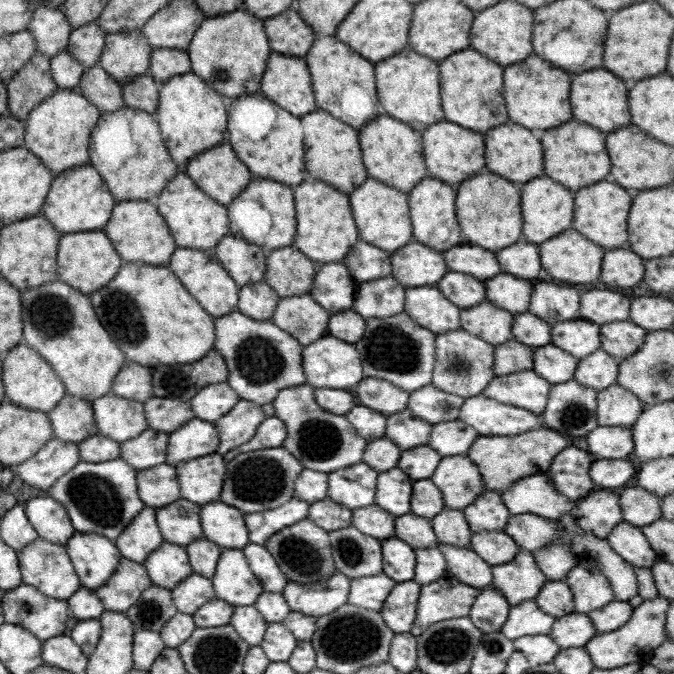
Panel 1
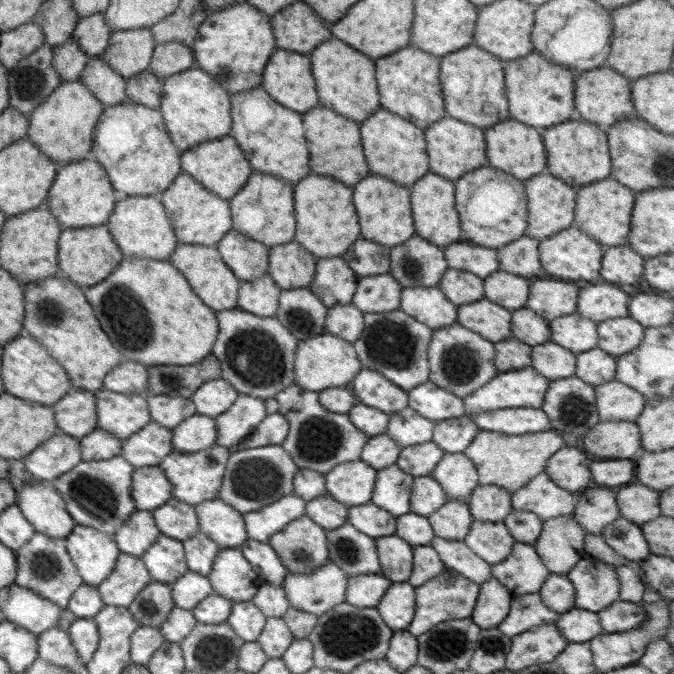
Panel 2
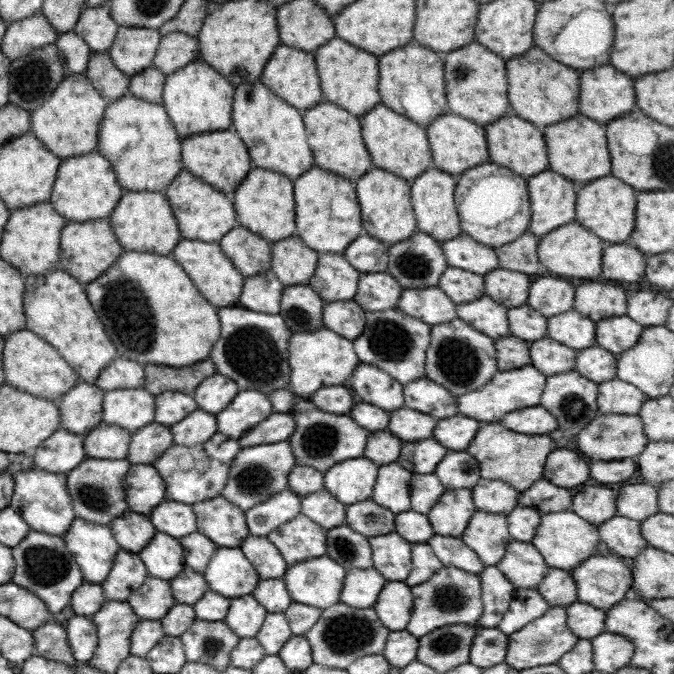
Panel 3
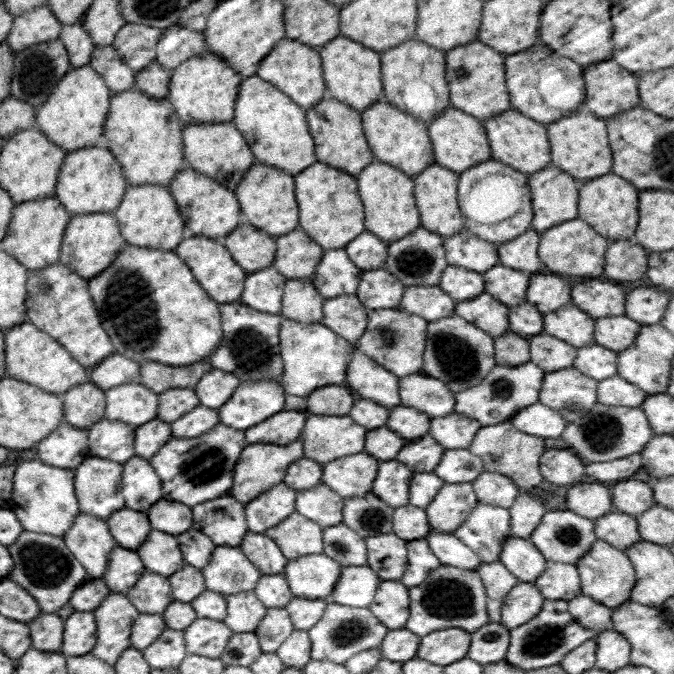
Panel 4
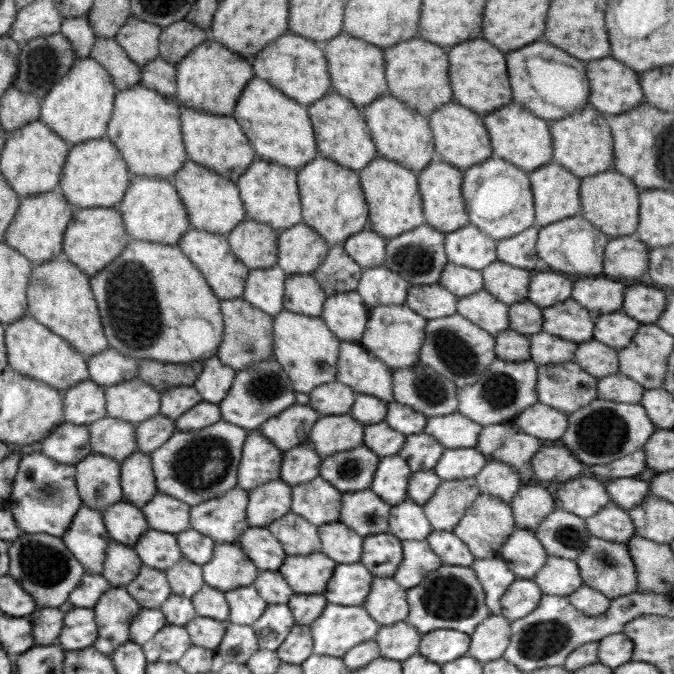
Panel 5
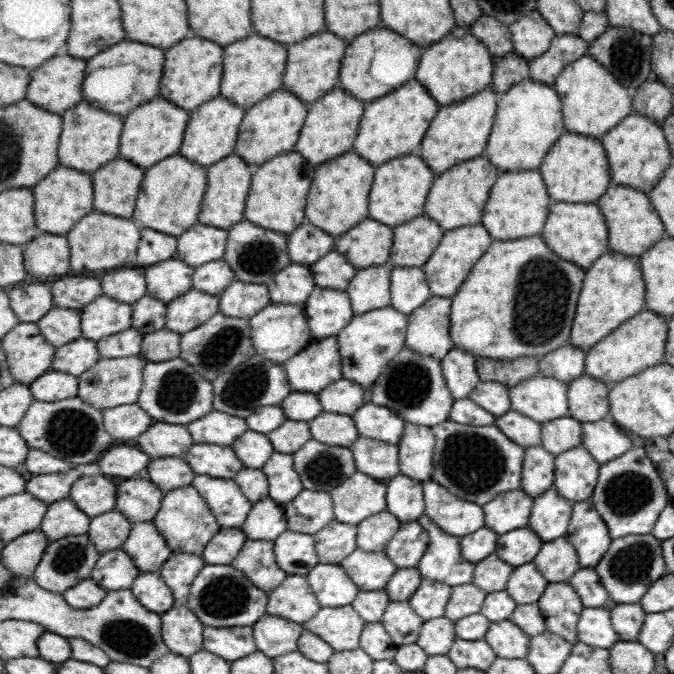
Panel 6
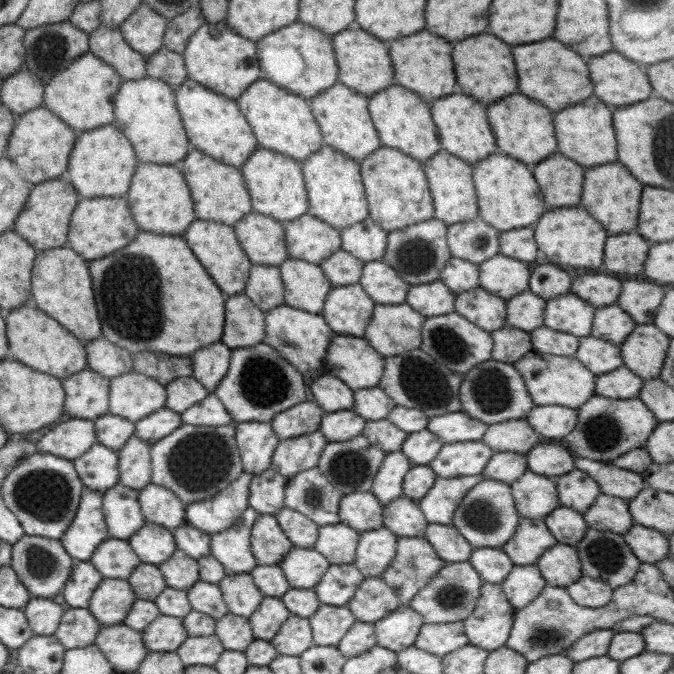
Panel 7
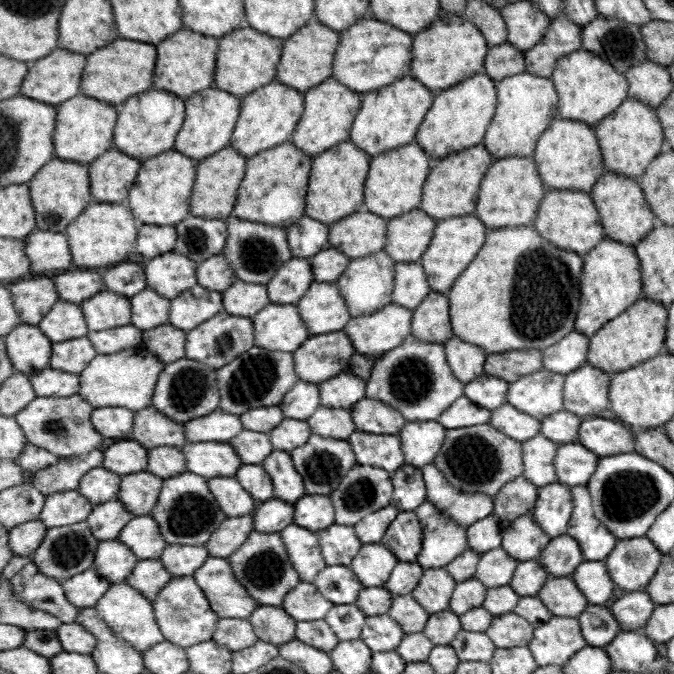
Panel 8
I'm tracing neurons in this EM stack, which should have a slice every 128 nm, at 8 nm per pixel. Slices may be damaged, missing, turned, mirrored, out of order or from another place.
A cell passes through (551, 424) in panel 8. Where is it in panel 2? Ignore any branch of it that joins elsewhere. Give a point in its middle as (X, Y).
(99, 446)

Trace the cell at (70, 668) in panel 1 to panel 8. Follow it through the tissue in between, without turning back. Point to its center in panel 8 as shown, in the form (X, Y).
(632, 610)

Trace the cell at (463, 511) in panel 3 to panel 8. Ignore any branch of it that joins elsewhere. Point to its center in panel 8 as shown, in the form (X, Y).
(235, 502)

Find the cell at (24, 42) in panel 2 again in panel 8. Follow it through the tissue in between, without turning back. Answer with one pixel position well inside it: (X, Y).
(618, 0)

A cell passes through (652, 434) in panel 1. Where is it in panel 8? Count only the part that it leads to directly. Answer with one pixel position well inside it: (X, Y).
(17, 392)

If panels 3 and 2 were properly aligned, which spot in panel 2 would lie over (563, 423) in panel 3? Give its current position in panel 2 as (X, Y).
(563, 423)

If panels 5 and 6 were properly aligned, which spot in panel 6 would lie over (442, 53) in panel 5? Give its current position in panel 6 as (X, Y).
(231, 53)

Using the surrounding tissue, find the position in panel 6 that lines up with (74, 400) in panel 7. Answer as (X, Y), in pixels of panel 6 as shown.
(599, 400)

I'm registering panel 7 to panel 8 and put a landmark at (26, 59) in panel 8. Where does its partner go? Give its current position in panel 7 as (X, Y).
(647, 59)

